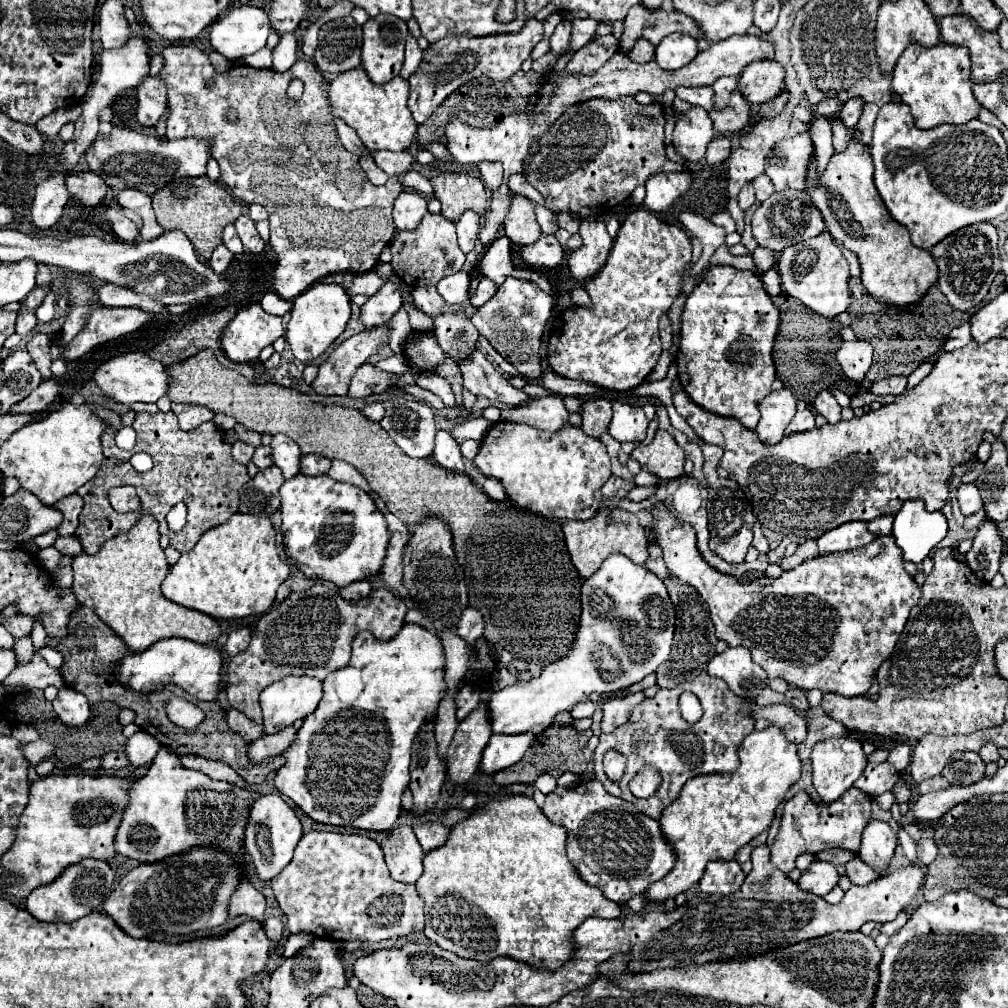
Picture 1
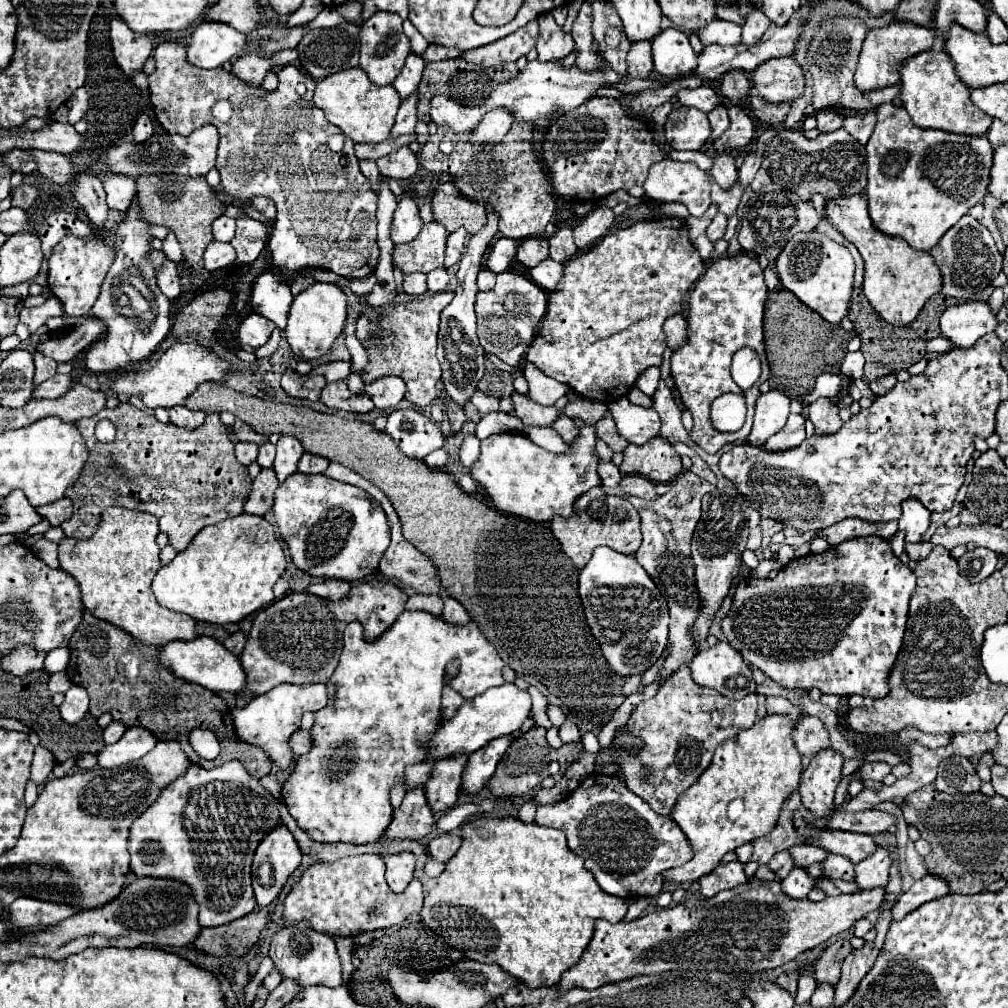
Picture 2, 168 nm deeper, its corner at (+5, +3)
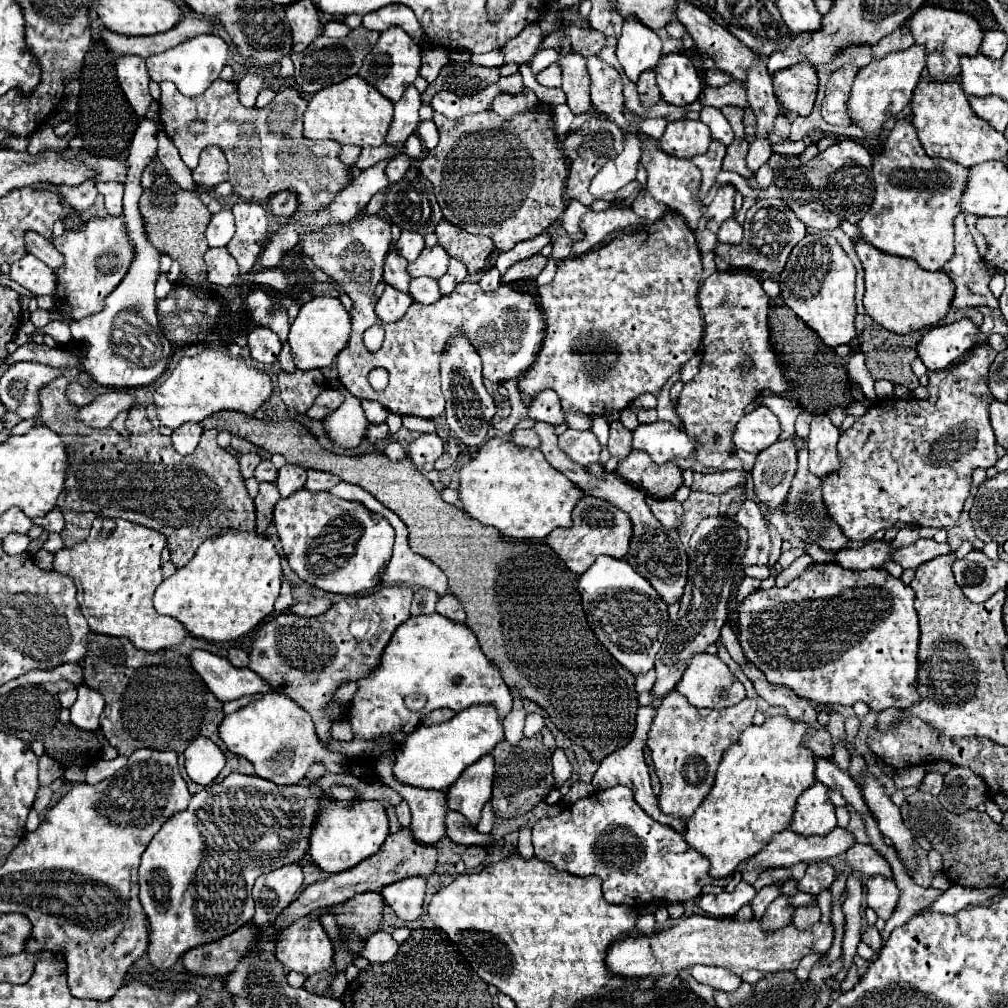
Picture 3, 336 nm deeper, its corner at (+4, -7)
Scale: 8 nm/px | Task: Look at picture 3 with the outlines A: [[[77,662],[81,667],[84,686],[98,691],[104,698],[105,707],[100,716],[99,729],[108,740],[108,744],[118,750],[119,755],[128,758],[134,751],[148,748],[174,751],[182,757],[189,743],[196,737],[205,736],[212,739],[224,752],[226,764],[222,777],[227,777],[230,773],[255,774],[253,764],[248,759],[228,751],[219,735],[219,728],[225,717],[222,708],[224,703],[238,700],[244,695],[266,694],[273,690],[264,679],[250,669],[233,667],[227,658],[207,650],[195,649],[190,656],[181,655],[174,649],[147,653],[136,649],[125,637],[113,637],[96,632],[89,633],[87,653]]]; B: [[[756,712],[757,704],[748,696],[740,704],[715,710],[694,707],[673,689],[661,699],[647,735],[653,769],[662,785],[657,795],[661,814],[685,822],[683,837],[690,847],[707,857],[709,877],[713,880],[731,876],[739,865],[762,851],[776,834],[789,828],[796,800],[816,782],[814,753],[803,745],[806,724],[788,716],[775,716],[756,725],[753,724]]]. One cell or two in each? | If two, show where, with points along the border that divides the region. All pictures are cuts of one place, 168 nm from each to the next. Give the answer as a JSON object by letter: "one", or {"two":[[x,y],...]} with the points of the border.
{"A":{"two":[[188,656],[187,659],[191,668],[201,678],[207,688],[224,702]]},"B":{"two":[[752,724],[721,755],[713,783],[707,794],[693,813],[684,821]]}}

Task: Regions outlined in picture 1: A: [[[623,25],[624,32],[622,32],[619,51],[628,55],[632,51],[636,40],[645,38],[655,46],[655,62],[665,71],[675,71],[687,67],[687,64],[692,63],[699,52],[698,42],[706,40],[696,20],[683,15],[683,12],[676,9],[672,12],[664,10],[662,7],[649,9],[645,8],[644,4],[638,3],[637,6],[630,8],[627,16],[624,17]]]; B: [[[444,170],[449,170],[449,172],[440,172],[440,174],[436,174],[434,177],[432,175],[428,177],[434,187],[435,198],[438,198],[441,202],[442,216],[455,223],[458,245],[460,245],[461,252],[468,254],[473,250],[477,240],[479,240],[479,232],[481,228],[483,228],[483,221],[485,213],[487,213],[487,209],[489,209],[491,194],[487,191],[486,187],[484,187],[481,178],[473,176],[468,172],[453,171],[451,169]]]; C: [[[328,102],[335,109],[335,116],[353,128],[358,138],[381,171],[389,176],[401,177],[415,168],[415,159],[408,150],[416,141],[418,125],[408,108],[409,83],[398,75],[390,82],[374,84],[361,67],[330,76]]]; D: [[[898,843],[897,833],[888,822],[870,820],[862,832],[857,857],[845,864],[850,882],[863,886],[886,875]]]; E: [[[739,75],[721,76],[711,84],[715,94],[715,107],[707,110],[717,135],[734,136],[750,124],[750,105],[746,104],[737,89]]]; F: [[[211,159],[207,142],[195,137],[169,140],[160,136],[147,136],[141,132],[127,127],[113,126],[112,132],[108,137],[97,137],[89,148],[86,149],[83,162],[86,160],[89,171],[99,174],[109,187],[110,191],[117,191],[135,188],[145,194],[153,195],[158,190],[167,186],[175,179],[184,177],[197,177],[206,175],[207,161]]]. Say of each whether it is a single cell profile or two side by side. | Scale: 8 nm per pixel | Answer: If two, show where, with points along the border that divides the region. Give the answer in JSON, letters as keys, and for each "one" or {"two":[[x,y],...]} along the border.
{"A":{"two":[[698,41],[687,34],[674,32],[666,35],[655,47]]},"B":{"two":[[483,217],[468,208],[455,223]]},"C":{"two":[[407,150],[379,149],[371,153]]},"D":{"two":[[857,857],[870,866],[883,874]]},"E":{"two":[[736,89],[730,94],[730,98],[724,107],[715,107]]},"F":"one"}

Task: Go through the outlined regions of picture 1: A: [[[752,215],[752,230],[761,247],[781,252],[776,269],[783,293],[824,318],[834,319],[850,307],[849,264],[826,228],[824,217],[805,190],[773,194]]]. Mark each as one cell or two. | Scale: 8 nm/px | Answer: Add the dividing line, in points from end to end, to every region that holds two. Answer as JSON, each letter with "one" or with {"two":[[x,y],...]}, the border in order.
{"A":{"two":[[826,229],[818,235],[788,245],[781,252]]}}

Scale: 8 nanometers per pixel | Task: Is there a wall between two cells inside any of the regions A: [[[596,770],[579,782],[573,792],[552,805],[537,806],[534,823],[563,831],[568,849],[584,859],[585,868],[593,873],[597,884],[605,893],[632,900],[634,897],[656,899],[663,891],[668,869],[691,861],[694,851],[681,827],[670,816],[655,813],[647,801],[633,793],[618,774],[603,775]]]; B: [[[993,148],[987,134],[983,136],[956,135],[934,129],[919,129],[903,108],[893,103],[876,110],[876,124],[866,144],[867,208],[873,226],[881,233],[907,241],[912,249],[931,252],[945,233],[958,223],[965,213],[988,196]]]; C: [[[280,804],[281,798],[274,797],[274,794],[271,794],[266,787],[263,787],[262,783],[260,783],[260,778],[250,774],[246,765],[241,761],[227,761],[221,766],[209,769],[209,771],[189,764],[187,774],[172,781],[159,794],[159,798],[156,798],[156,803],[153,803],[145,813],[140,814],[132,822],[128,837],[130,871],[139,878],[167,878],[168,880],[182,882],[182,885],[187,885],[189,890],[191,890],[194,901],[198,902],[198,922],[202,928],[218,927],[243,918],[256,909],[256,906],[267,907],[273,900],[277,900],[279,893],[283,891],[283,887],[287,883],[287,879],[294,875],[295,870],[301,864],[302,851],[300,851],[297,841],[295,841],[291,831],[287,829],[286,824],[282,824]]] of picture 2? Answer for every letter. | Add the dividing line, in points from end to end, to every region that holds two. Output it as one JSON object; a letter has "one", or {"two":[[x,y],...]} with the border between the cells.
{"A":"one","B":"one","C":{"two":[[281,824],[273,828],[258,843],[253,854],[250,870],[251,888],[258,905]]}}

